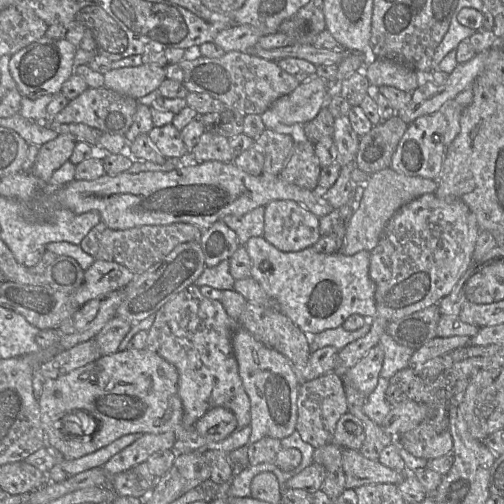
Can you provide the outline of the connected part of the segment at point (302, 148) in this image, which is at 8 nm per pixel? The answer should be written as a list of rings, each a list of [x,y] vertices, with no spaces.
[[[307,140],[303,143],[295,143],[292,155],[283,167],[280,176],[291,184],[314,190],[319,186],[321,168],[314,144]]]

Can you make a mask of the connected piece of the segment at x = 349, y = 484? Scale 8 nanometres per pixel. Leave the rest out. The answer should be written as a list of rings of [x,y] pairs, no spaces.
[[[343,449],[341,461],[346,479],[345,489],[380,483],[398,485],[409,473],[390,469],[378,460],[367,459],[353,449]]]

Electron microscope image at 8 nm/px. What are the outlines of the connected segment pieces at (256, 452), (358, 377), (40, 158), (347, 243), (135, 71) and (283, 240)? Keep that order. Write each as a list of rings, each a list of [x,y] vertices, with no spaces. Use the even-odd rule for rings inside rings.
[[[266,436],[248,444],[248,459],[251,465],[271,463],[289,471],[300,464],[302,454],[296,448],[283,447],[279,439]]]
[[[378,343],[355,366],[342,375],[344,389],[345,382],[349,382],[362,394],[368,396],[377,386],[383,361],[384,351]]]
[[[58,134],[55,139],[42,144],[30,172],[43,185],[48,184],[53,173],[70,160],[76,143],[71,135]]]
[[[386,167],[369,175],[362,185],[359,205],[353,213],[343,243],[342,252],[354,255],[360,251],[371,252],[378,244],[380,236],[392,215],[407,202],[424,194],[435,193],[438,179],[409,176]]]
[[[141,64],[135,67],[111,69],[104,74],[104,87],[136,100],[157,90],[166,78],[166,67]]]
[[[274,200],[265,206],[263,237],[280,251],[301,251],[321,237],[319,219],[296,201]]]

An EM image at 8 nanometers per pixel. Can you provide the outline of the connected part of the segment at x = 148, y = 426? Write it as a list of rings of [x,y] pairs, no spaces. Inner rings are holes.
[[[143,348],[140,350],[125,349],[122,351],[117,351],[113,354],[101,355],[100,358],[98,358],[97,360],[95,360],[83,367],[75,369],[65,375],[59,376],[58,378],[55,378],[55,379],[45,379],[43,382],[43,385],[42,385],[41,395],[38,399],[38,403],[39,403],[39,407],[40,407],[41,425],[42,425],[42,429],[43,429],[44,436],[45,436],[46,446],[49,446],[50,448],[60,452],[63,459],[73,460],[73,459],[77,459],[82,456],[85,456],[87,454],[93,453],[99,449],[109,445],[116,439],[118,439],[124,435],[131,434],[131,433],[145,434],[145,433],[165,433],[165,432],[172,431],[175,433],[176,440],[177,440],[177,435],[179,435],[179,433],[182,430],[187,430],[187,428],[183,425],[184,411],[183,411],[181,399],[178,394],[178,378],[179,378],[178,371],[171,363],[166,361],[164,358],[162,358],[157,353],[155,353],[151,350],[148,350],[146,348]],[[84,413],[88,413],[89,415],[93,416],[95,418],[94,419],[95,422],[98,422],[99,426],[96,427],[96,424],[94,424],[95,427],[89,427],[87,424],[87,421],[86,421],[87,420],[86,415]],[[61,422],[67,423],[67,425],[71,426],[72,428],[81,428],[82,427],[84,434],[82,434],[82,435],[66,435],[61,429],[61,426],[60,426]]]

